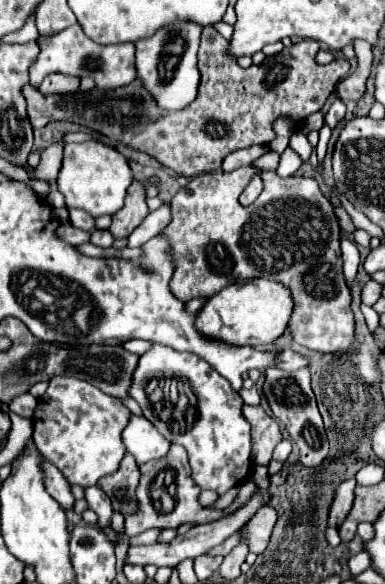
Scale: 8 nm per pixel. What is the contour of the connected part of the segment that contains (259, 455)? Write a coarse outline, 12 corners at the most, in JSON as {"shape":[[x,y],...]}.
{"shape":[[244,405],[252,462],[268,465],[282,441],[278,423],[260,405]]}

